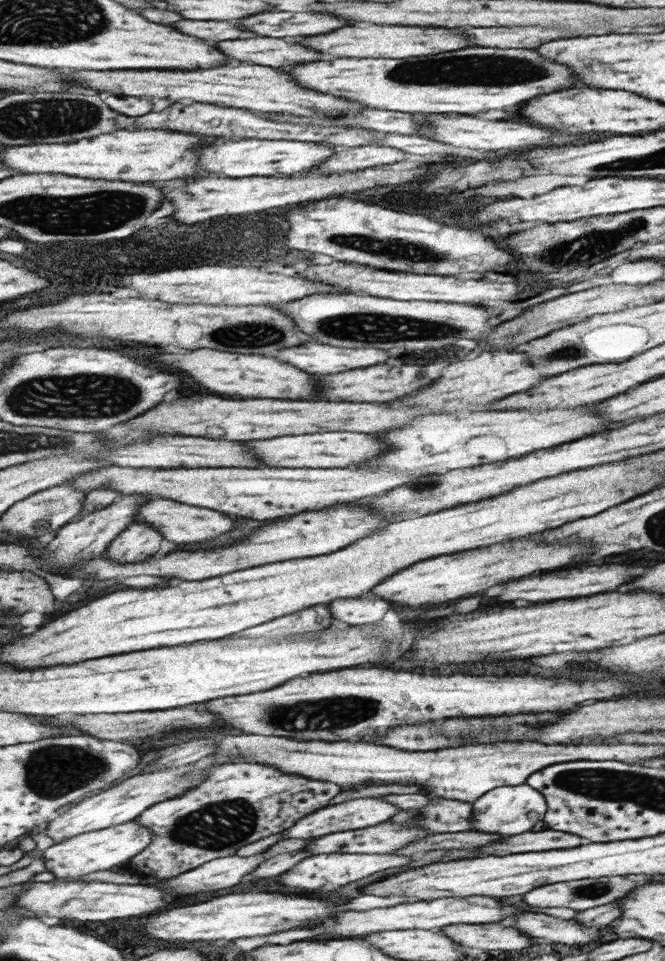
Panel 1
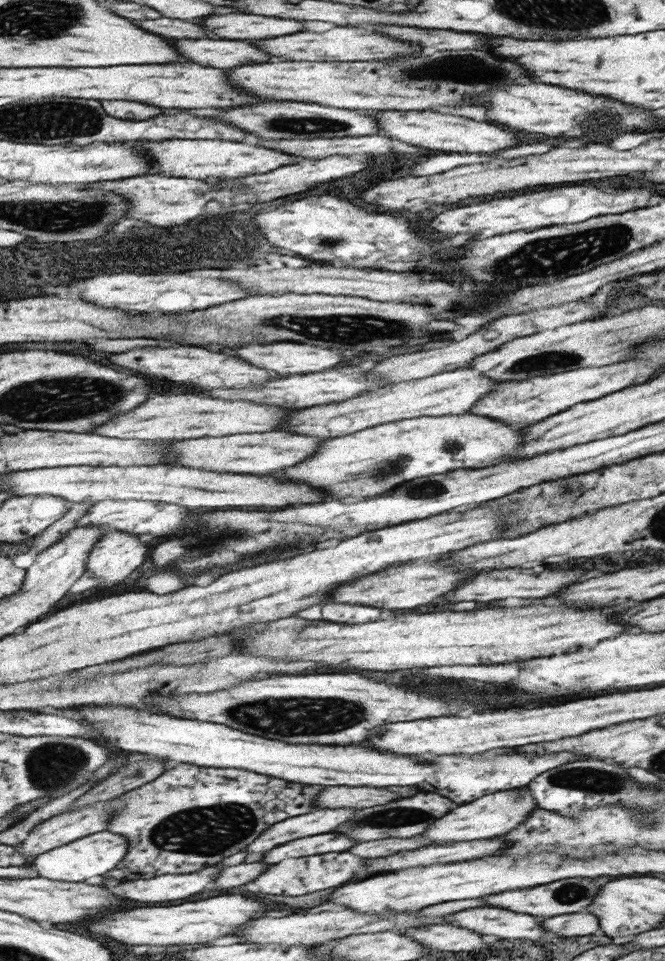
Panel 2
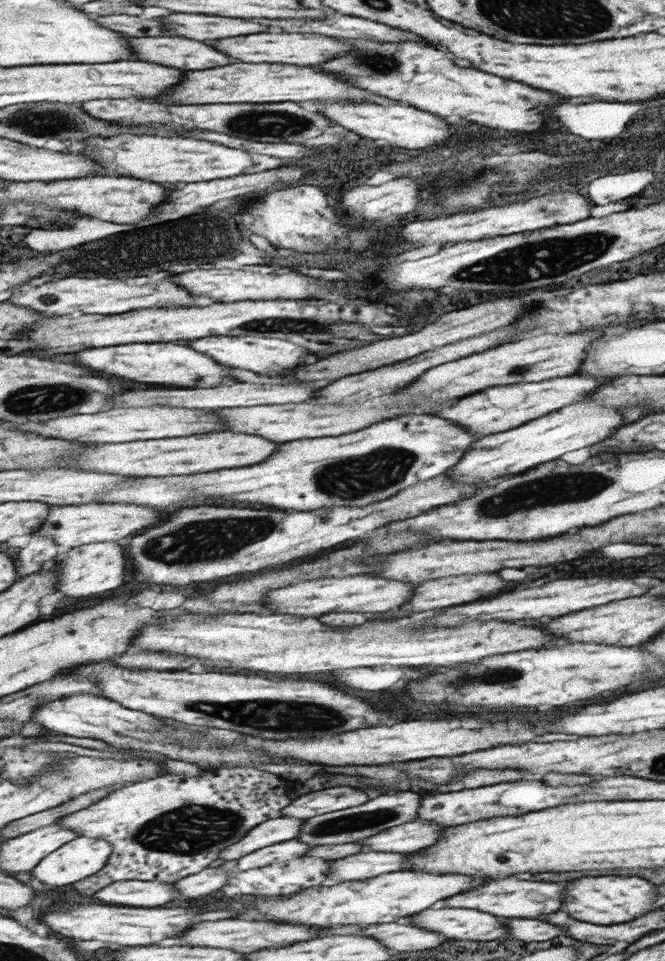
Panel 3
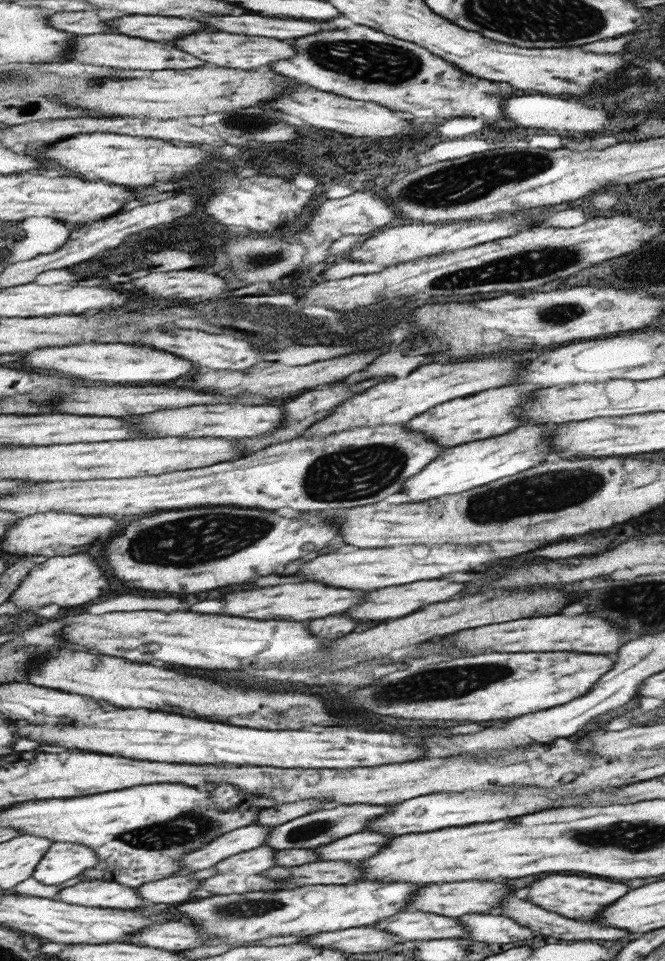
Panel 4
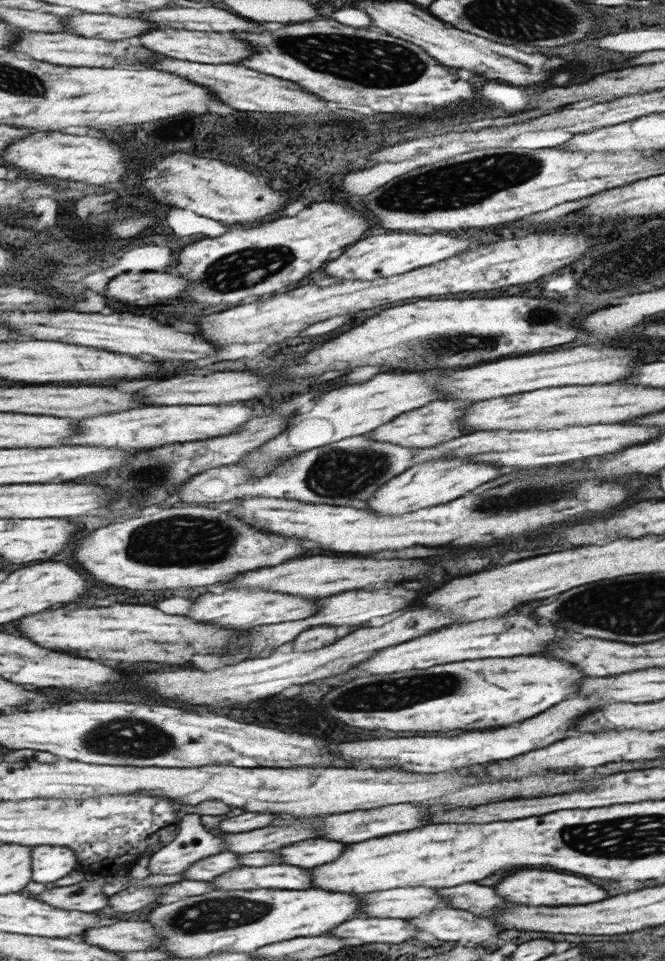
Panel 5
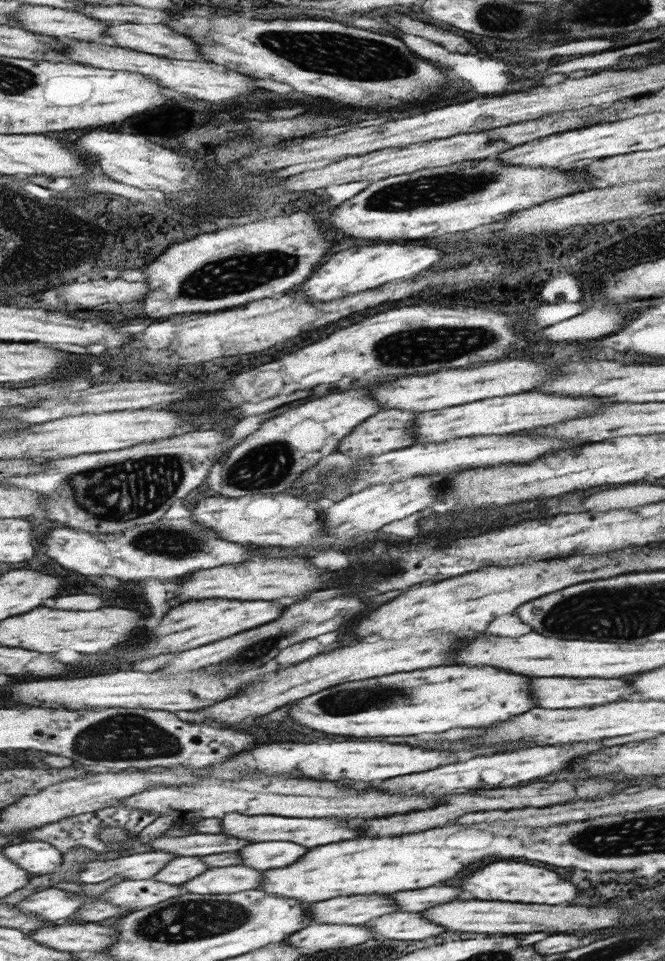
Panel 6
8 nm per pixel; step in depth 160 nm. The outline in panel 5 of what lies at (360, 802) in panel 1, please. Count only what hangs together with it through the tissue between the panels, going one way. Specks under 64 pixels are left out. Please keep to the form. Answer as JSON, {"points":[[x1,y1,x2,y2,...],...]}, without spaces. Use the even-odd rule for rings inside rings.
{"points":[[186,814,180,825,177,838,147,859,151,874,181,875,191,863,226,850,224,834,210,834,201,825,201,815]]}

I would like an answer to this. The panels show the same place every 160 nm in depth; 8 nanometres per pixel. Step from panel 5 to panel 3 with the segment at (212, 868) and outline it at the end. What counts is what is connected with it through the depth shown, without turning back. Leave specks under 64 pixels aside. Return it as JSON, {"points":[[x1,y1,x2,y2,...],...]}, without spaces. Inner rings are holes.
{"points":[[296,838,281,841,242,856,238,860,236,868,240,871,247,871,252,870,252,868,263,868,271,863,295,860,305,855,311,847,314,846,305,844]]}

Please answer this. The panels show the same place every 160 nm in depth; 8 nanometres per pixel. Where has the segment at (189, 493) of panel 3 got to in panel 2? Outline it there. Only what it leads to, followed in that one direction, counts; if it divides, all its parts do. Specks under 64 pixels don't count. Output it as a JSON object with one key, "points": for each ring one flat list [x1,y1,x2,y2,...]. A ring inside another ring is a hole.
{"points":[[473,414,407,418,322,442,315,456,293,468,273,472,273,476,306,482,328,492,333,499,377,496,417,478,445,474,457,468,494,465,507,452,521,446,520,432,509,428,509,424,505,426,492,418]]}

